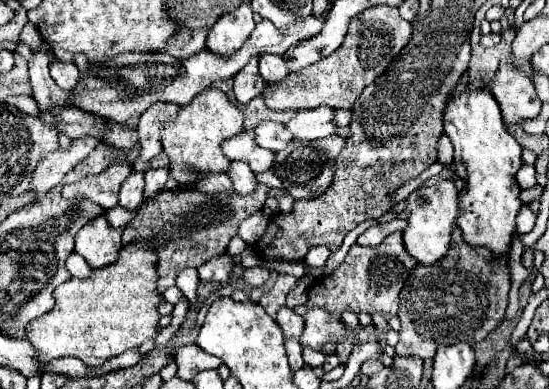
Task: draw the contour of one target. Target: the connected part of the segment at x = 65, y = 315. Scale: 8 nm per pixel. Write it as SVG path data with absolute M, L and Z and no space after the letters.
M133 242L121 248L119 262L91 270L89 278L69 278L55 290L55 306L29 322L27 340L37 350L39 362L75 356L85 364L107 362L129 348L155 336L159 326L157 304L163 300L155 290L155 254L149 244Z

